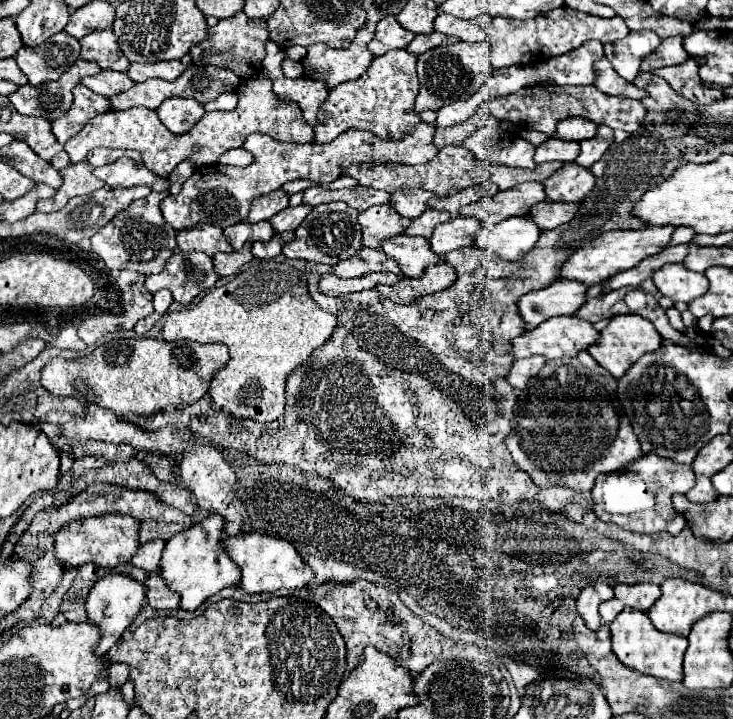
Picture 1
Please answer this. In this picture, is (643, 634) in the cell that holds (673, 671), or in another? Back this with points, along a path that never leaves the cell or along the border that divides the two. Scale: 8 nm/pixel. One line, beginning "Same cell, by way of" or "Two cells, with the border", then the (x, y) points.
Same cell, by way of (650, 634)

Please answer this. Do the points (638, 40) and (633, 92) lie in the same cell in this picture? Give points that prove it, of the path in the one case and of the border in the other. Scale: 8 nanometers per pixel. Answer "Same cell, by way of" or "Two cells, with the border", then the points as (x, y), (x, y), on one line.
Two cells, with the border (605, 56), (621, 78), (633, 82)

